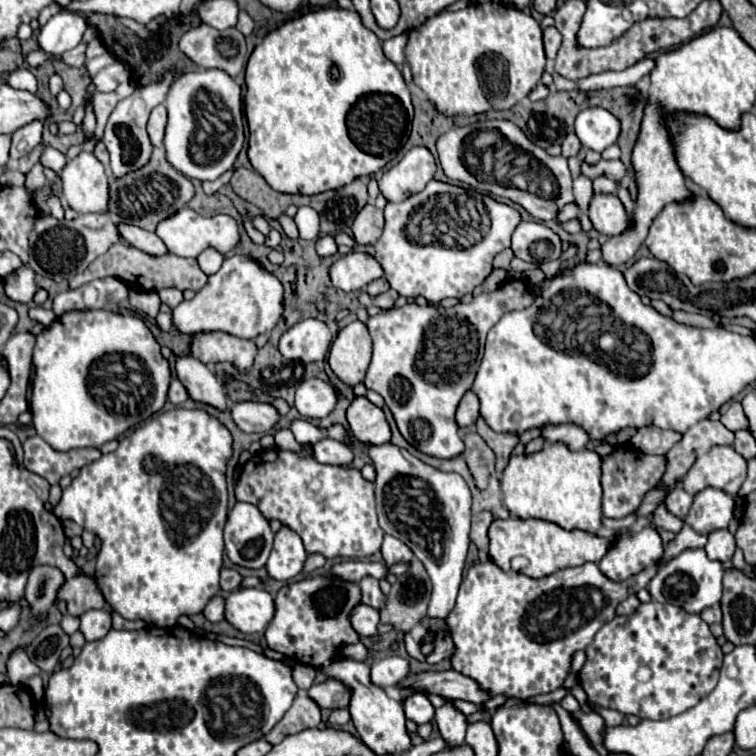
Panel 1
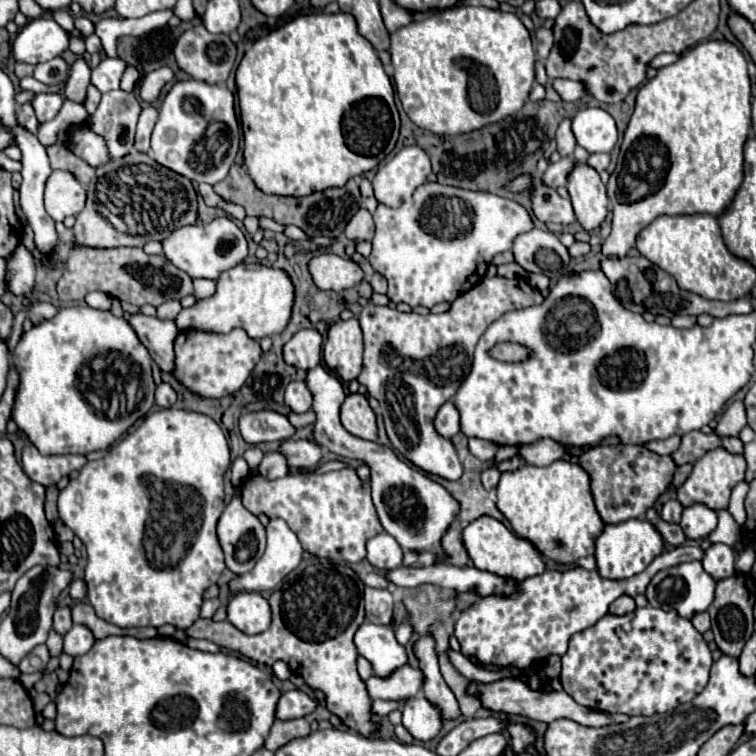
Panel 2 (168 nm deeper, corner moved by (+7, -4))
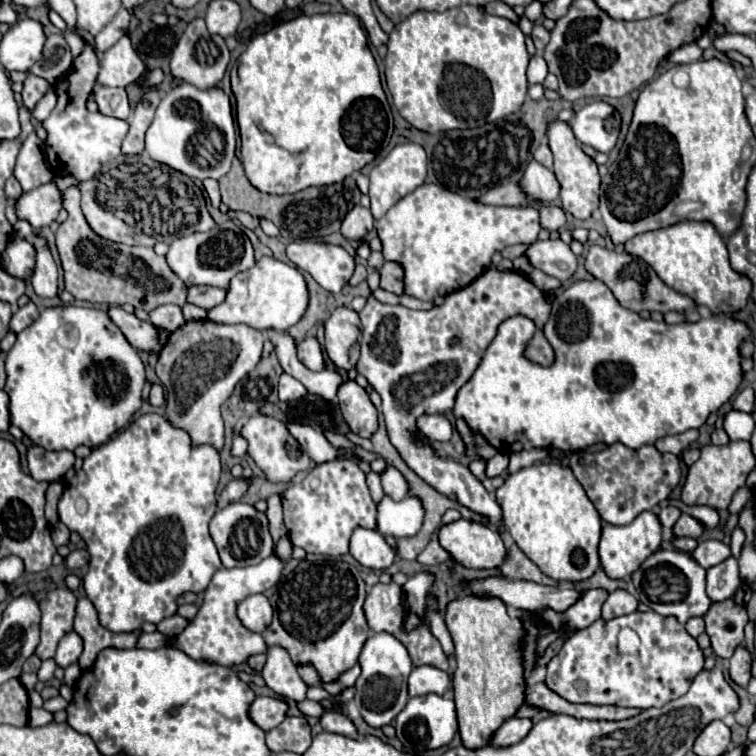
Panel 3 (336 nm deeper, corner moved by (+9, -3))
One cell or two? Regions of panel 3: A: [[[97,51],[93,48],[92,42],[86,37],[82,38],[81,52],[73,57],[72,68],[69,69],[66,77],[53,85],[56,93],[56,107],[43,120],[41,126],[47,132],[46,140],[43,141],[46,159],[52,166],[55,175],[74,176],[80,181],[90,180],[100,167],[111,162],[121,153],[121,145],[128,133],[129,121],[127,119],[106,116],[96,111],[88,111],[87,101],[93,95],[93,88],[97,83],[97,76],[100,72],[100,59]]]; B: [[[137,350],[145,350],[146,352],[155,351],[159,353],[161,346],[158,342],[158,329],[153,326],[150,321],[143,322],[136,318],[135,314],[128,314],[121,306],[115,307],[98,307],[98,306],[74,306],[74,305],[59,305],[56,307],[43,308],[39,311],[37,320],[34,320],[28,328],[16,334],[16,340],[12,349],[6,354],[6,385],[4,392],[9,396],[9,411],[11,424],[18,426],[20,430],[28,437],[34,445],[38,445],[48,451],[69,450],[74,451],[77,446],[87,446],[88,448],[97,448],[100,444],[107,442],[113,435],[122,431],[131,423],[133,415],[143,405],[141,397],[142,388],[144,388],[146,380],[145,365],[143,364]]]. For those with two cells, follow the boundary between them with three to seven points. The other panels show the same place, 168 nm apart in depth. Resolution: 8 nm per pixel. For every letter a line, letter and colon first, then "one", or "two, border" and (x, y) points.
A: one
B: two, border (104, 308), (103, 310), (107, 317), (119, 329), (124, 338), (137, 349)

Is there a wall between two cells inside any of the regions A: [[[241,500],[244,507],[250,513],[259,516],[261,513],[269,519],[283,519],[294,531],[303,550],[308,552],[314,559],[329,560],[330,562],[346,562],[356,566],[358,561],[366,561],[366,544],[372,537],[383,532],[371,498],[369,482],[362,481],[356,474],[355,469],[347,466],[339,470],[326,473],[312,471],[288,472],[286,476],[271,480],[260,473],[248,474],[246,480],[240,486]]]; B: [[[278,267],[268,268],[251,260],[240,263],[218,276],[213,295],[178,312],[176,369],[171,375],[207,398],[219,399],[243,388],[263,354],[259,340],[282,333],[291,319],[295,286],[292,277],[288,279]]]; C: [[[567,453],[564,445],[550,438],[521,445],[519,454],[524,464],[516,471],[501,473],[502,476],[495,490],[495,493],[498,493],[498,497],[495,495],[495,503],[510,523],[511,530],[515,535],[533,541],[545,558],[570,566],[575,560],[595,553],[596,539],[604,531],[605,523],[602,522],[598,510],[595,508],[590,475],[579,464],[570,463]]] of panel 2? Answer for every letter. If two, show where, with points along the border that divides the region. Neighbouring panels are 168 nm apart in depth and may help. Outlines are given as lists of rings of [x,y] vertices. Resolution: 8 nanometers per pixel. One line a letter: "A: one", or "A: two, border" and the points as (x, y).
A: one
B: two, border (179, 332), (194, 328), (226, 333), (236, 327), (258, 340)
C: two, border (566, 457), (558, 458), (544, 465), (524, 463)

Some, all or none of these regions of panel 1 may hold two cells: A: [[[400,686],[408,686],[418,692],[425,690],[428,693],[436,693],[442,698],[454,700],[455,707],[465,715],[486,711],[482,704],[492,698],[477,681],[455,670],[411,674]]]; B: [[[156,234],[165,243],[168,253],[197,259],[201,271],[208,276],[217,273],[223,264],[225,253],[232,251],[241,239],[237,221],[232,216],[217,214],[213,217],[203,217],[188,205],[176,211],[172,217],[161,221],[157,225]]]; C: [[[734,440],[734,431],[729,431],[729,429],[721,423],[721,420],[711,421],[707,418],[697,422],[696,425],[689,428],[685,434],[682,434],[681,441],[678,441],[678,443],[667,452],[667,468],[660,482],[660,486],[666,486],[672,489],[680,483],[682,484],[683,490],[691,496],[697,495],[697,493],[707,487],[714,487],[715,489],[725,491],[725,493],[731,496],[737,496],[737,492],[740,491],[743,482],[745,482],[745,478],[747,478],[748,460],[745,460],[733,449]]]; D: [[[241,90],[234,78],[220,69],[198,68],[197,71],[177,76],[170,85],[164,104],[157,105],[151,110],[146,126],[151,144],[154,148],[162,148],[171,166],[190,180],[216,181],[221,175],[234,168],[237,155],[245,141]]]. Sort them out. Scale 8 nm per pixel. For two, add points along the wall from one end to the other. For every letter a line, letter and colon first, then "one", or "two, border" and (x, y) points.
A: two, border (454, 700), (461, 699), (481, 704)
B: two, border (222, 256), (214, 248), (207, 247), (197, 258)
C: two, border (731, 446), (716, 445), (709, 448), (692, 464), (679, 482)
D: two, border (164, 104), (167, 120), (162, 139), (163, 148)

